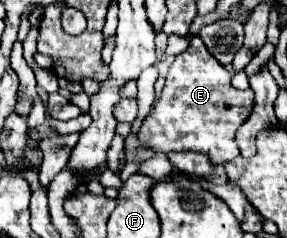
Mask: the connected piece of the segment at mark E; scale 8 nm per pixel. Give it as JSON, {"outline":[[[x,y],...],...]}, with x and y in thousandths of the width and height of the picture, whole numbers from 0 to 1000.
{"outline":[[[669,147],[655,206],[613,231],[592,273],[564,408],[530,450],[530,483],[502,500],[481,584],[544,643],[683,634],[725,651],[746,693],[780,693],[829,660],[815,559],[878,475],[878,441],[878,374],[815,374],[801,357],[801,298],[725,223],[690,147]]]}

